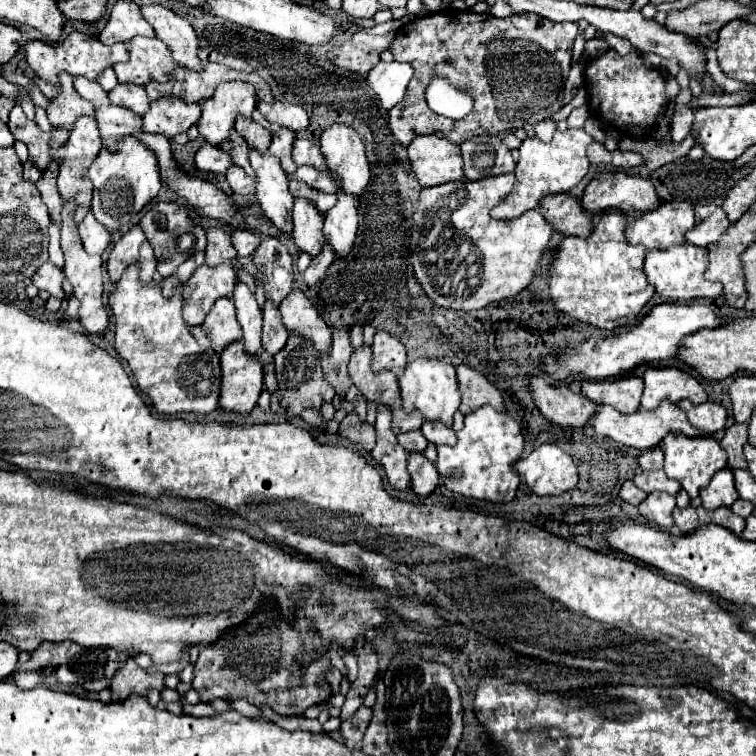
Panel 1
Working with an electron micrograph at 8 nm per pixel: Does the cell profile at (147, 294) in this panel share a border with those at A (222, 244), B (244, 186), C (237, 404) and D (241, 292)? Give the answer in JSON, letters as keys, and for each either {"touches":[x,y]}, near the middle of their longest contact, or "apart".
{"A":"apart","B":"apart","C":{"touches":[221,379]},"D":"apart"}

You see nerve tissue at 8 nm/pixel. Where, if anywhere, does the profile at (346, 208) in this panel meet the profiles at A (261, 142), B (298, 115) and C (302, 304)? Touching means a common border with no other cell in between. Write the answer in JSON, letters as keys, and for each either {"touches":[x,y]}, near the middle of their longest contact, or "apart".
{"A":"apart","B":"apart","C":"apart"}

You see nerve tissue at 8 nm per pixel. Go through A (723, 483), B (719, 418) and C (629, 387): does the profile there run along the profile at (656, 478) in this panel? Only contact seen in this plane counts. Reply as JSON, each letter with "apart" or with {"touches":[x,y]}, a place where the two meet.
{"A":"apart","B":"apart","C":"apart"}

